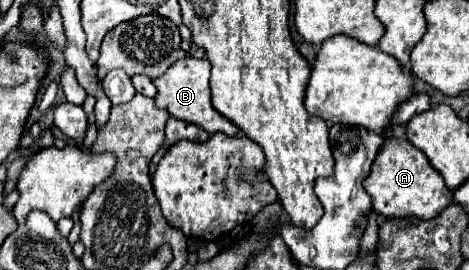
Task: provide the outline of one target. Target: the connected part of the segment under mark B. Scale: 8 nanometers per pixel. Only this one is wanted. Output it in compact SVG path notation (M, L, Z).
M192 56L182 58L180 62L176 62L168 72L164 72L160 78L154 80L158 94L156 94L156 106L168 110L174 118L180 120L188 120L200 128L204 128L208 134L216 134L216 132L224 132L226 136L236 136L240 134L240 130L234 126L234 122L230 122L228 118L224 118L210 102L210 62L206 58L198 60Z

